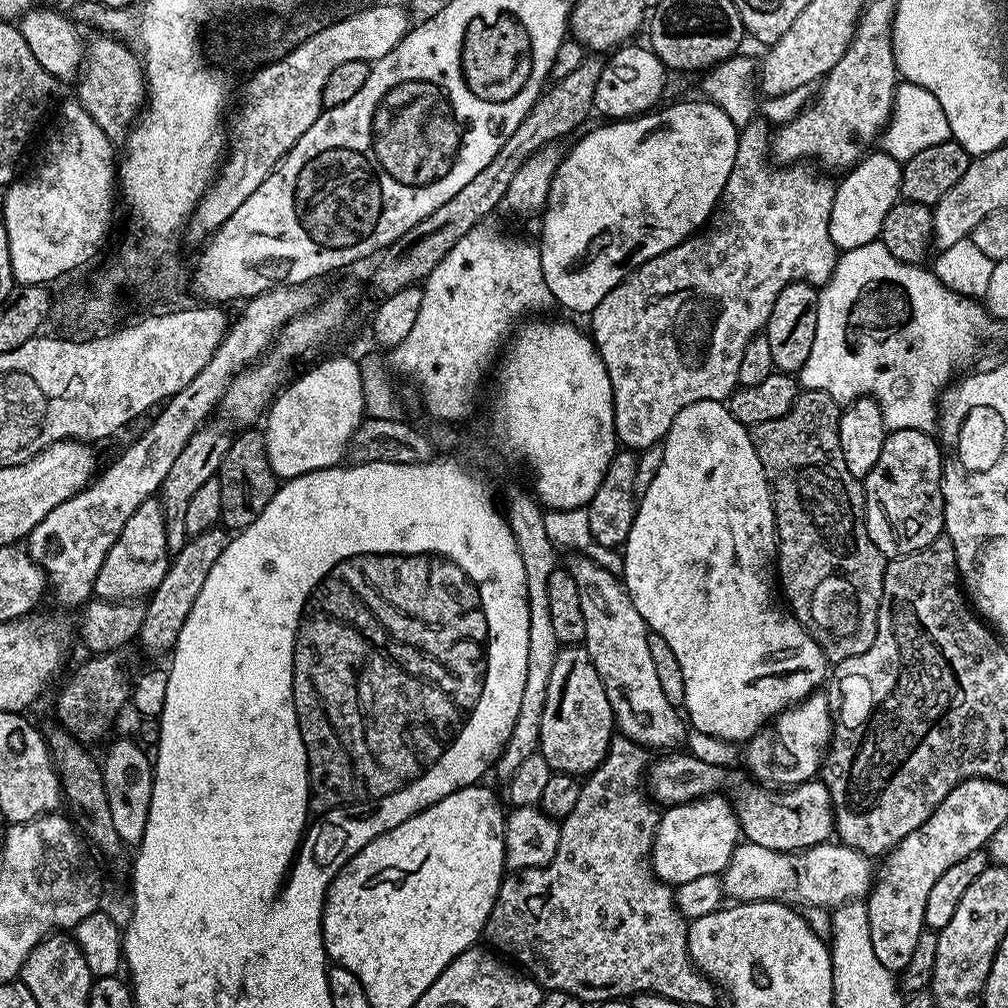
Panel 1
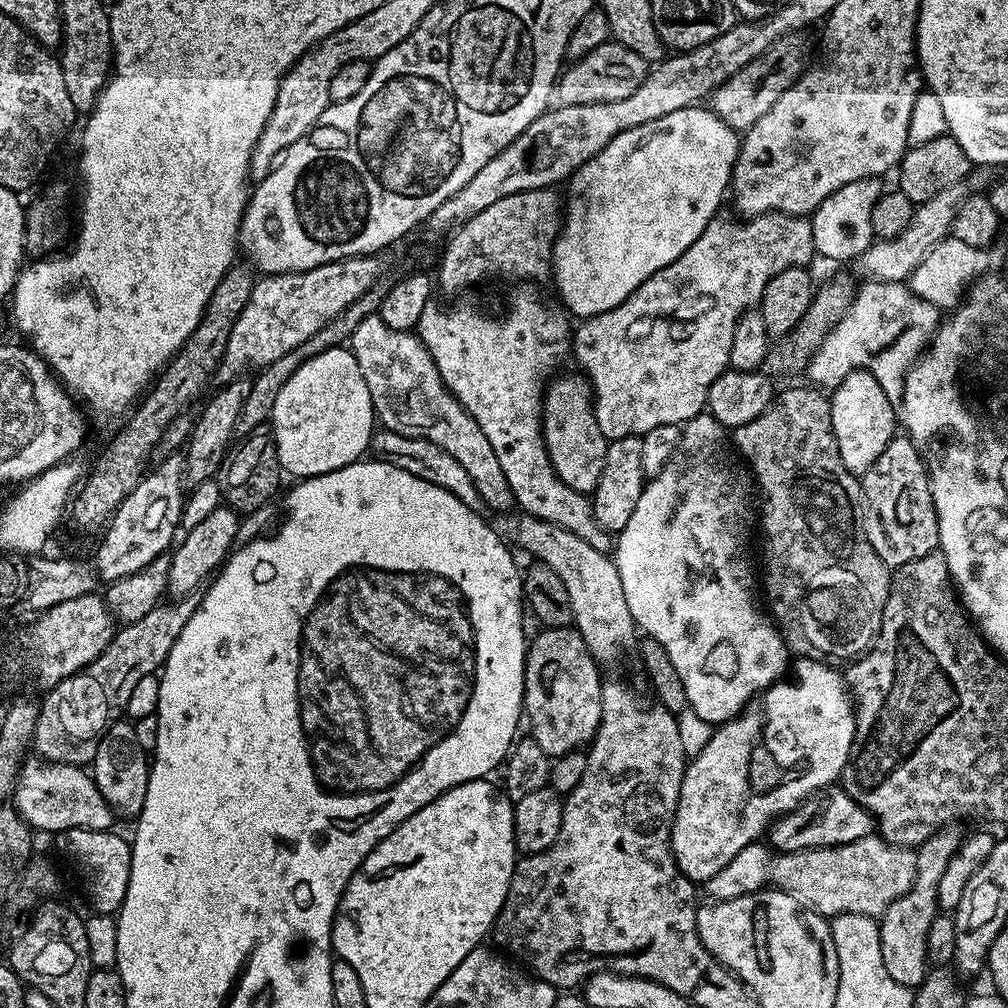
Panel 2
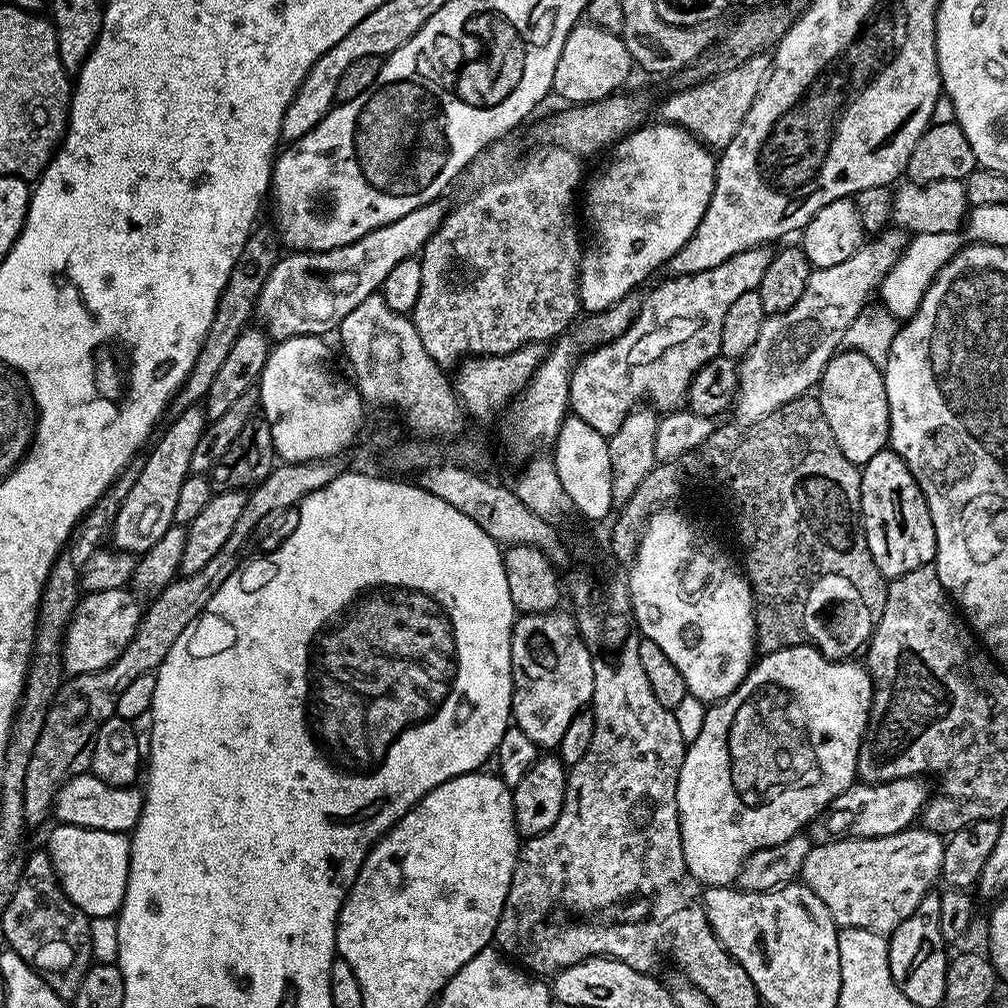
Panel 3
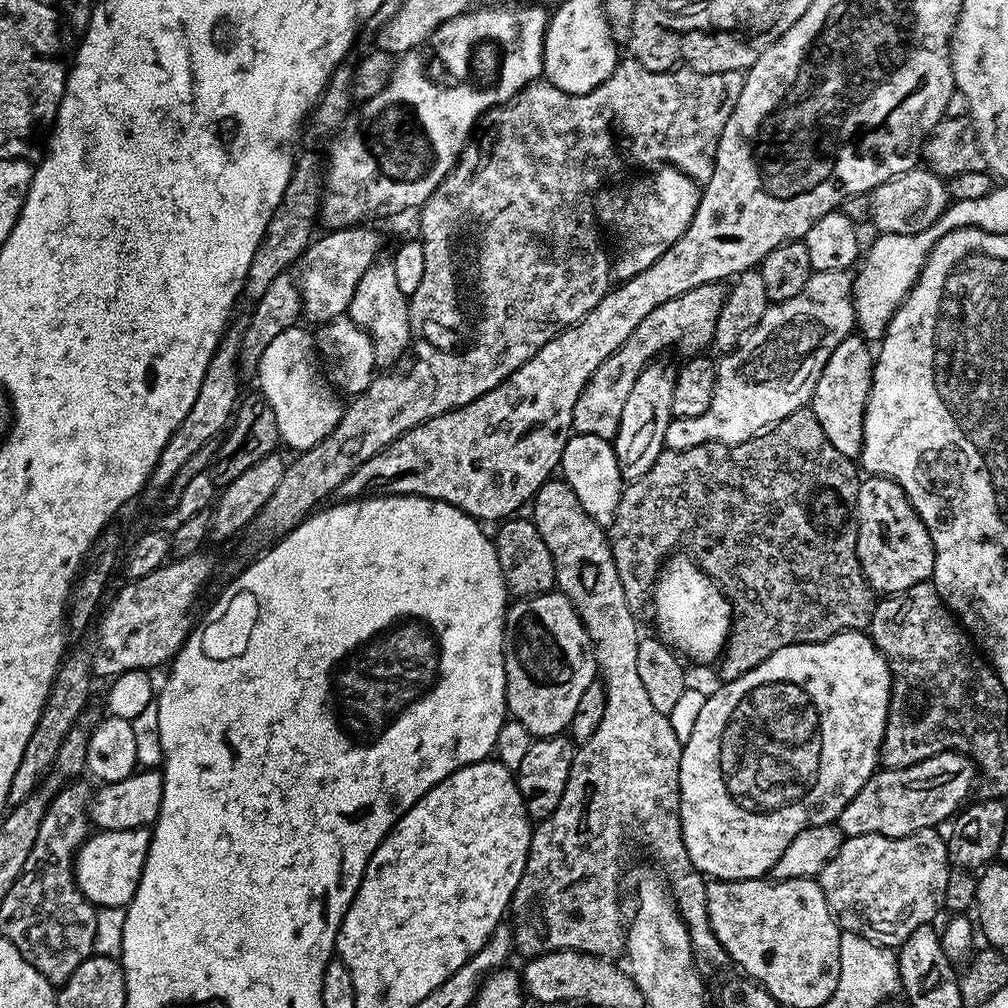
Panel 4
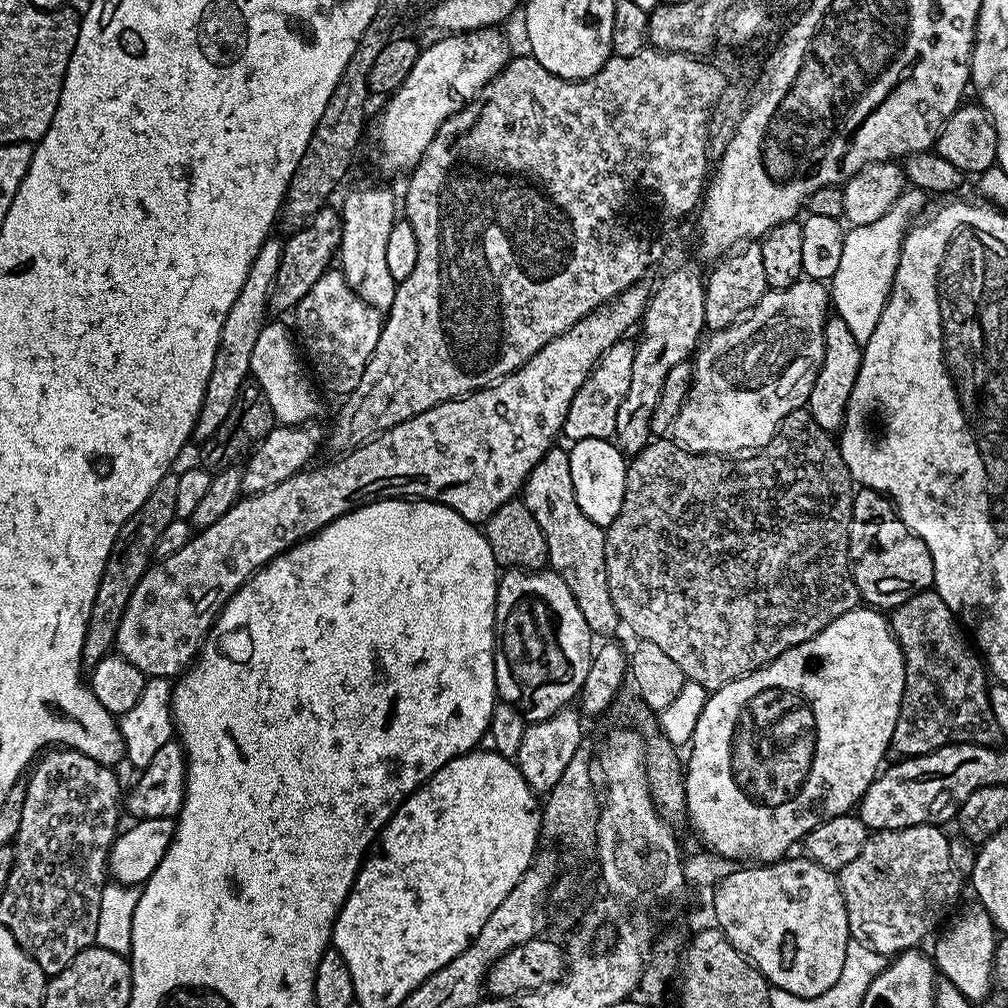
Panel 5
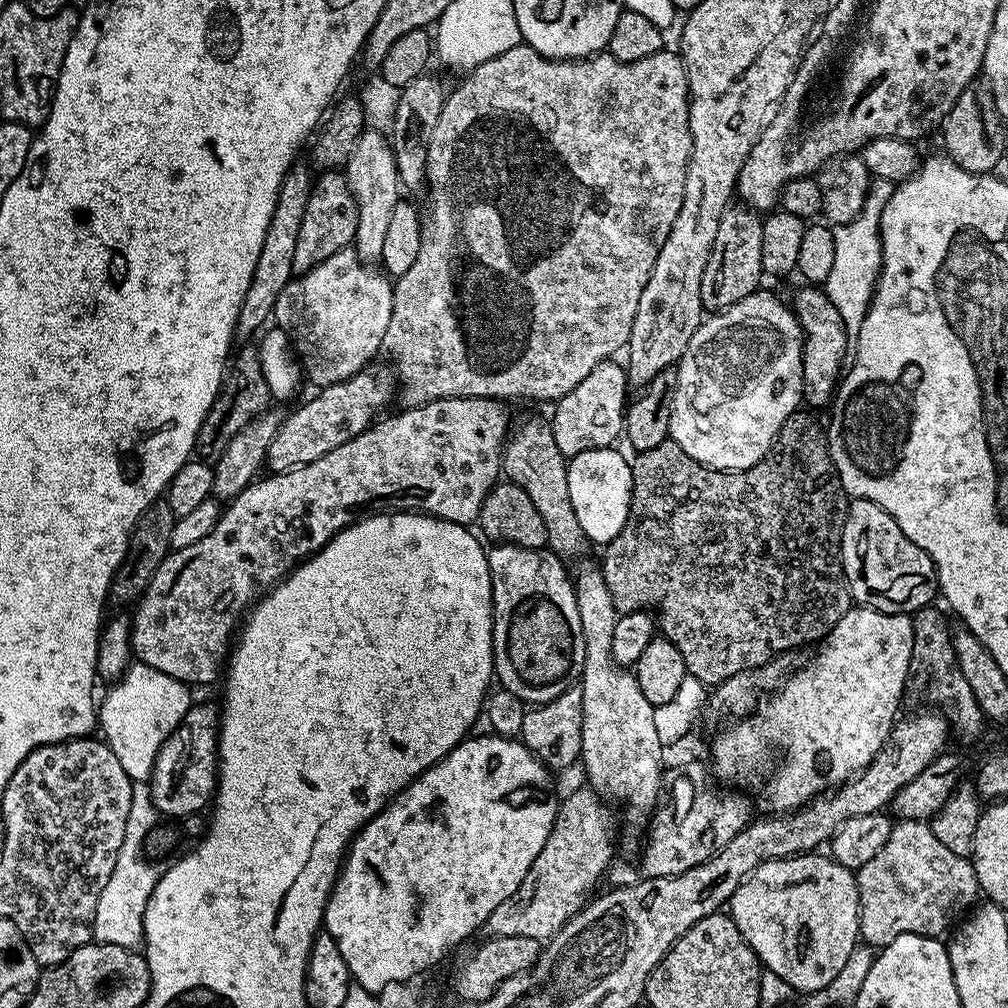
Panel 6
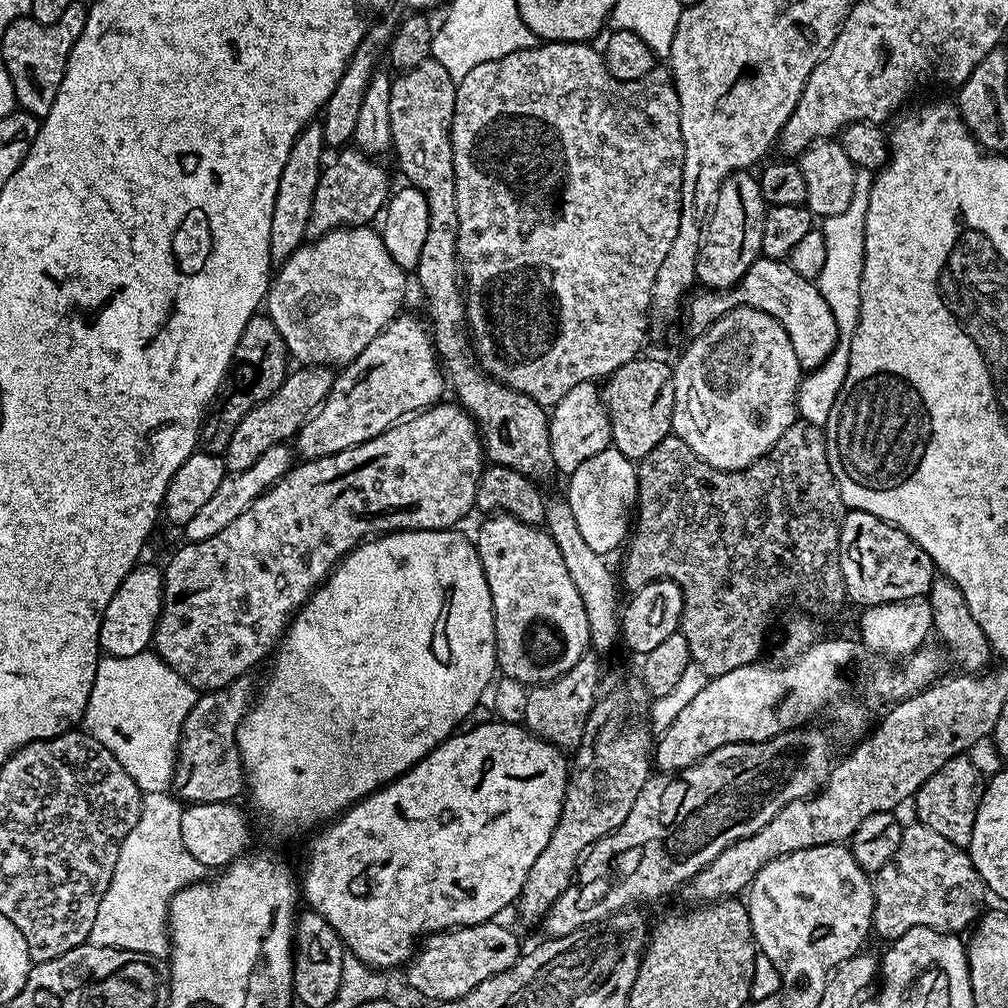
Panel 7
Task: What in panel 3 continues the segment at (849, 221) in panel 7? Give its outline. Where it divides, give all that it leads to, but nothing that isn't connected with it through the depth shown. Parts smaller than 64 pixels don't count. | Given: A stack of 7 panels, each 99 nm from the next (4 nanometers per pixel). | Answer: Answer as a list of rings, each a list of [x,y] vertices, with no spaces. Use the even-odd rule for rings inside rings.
[[[951,232],[918,234],[909,239],[908,247],[898,258],[895,266],[889,270],[878,289],[878,296],[884,299],[884,304],[888,307],[889,313],[884,308],[865,307],[864,311],[858,314],[858,318],[854,318],[854,322],[850,322],[850,326],[844,331],[843,347],[866,354],[866,358],[870,358],[870,362],[884,365],[888,360],[890,346],[898,331],[898,320],[895,320],[892,316],[900,316],[899,318],[915,316],[920,308],[922,298],[930,290],[936,275],[956,257],[956,253],[960,251],[961,247],[961,241],[956,241]]]

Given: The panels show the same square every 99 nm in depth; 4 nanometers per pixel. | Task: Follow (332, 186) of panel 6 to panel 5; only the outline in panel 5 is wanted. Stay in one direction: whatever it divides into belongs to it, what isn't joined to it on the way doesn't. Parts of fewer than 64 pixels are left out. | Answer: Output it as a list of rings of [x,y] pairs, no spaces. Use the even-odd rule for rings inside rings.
[[[325,206],[318,210],[308,219],[303,228],[293,231],[289,240],[283,241],[284,257],[278,266],[278,274],[274,278],[272,293],[268,295],[269,309],[280,312],[295,309],[306,294],[310,294],[310,286],[322,278],[322,274],[329,271],[331,262],[339,253],[340,243],[342,242],[342,216],[339,211],[336,212],[332,206]]]

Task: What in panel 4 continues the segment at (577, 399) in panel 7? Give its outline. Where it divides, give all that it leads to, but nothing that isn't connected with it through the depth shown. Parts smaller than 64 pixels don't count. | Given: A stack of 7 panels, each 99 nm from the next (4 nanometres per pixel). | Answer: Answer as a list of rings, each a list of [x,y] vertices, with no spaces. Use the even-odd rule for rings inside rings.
[[[709,282],[686,290],[686,294],[676,296],[673,300],[668,300],[665,304],[660,304],[654,310],[650,310],[650,314],[646,314],[646,318],[642,318],[642,322],[638,322],[638,326],[626,338],[626,342],[620,345],[617,352],[612,352],[610,358],[606,358],[602,362],[602,366],[598,366],[594,370],[594,374],[588,377],[586,386],[578,394],[578,402],[574,402],[572,407],[572,432],[576,434],[594,434],[598,438],[611,441],[616,436],[618,430],[618,422],[622,414],[622,406],[626,402],[626,394],[630,394],[630,386],[634,386],[634,378],[638,378],[638,374],[646,367],[647,364],[653,363],[655,352],[660,352],[663,348],[668,348],[673,344],[678,351],[684,352],[685,357],[695,356],[705,351],[704,347],[712,344],[712,335],[714,334],[714,326],[718,322],[718,310],[724,301],[726,288],[723,283]]]

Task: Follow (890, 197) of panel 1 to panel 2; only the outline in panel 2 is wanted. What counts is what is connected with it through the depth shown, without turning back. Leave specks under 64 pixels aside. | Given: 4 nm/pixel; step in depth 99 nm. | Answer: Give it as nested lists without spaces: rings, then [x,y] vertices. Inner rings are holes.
[[[859,180],[842,186],[842,190],[834,190],[830,198],[826,198],[811,213],[812,233],[814,234],[814,246],[817,253],[828,260],[852,260],[855,261],[874,242],[871,228],[871,211],[878,202],[882,187],[881,181]]]

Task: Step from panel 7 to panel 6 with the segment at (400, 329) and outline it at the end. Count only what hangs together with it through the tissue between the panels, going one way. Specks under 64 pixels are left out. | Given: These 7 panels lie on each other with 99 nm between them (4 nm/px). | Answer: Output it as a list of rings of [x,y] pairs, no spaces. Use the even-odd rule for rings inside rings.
[[[369,363],[358,374],[346,378],[346,382],[319,389],[313,400],[306,401],[301,408],[285,415],[278,426],[278,434],[274,434],[274,442],[270,442],[266,461],[269,473],[289,472],[310,462],[318,462],[318,458],[330,454],[330,450],[340,448],[342,442],[351,436],[362,434],[372,427],[377,417],[385,411],[383,408],[388,404],[388,395],[394,392],[393,369],[388,366],[383,368],[376,363]]]

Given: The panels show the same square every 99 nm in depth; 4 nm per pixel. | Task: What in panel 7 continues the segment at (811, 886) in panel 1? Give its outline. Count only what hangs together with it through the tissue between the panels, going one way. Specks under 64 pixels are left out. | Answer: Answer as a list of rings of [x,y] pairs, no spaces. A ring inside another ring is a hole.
[[[919,822],[909,823],[902,834],[902,842],[894,858],[882,870],[875,873],[872,885],[874,910],[872,911],[872,932],[880,935],[884,942],[897,940],[911,928],[933,928],[939,932],[963,933],[963,928],[971,929],[977,923],[985,907],[986,889],[978,870],[974,870],[972,859],[967,851],[954,842],[946,842],[942,834],[930,830],[930,826]]]

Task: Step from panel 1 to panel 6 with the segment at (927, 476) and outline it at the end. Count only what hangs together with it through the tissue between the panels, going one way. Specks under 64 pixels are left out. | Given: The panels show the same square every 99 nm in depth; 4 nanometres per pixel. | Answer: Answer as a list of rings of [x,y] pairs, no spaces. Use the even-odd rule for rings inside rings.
[[[853,499],[848,505],[848,517],[844,523],[844,529],[840,535],[840,561],[844,567],[844,579],[848,582],[848,590],[852,593],[852,599],[857,605],[865,608],[873,608],[879,612],[902,612],[915,614],[922,608],[929,607],[932,599],[937,599],[938,585],[936,583],[936,567],[926,550],[922,550],[878,506],[869,500]]]

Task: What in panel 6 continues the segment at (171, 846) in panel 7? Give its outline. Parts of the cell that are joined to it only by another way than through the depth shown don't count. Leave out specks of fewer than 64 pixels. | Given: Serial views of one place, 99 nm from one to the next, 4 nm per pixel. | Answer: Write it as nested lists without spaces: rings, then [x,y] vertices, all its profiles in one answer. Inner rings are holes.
[[[147,780],[135,781],[130,798],[130,814],[126,818],[126,834],[122,838],[122,850],[114,862],[114,870],[106,887],[102,889],[102,894],[98,894],[98,910],[92,923],[92,938],[95,943],[133,950],[143,945],[146,906],[150,902],[150,894],[154,894],[154,886],[160,881],[161,874],[161,869],[151,864],[152,860],[145,852],[148,833],[157,824],[158,813]]]

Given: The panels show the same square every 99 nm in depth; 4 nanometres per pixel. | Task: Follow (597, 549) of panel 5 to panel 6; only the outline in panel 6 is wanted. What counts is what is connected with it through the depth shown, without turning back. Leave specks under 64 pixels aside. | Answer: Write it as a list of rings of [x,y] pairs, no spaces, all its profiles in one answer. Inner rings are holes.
[[[532,416],[511,429],[502,449],[502,472],[511,483],[522,486],[522,490],[526,490],[526,495],[533,500],[542,522],[546,522],[547,547],[561,558],[583,557],[584,547],[589,547],[590,541],[582,526],[578,526],[574,506],[570,506],[568,460],[562,450],[558,450],[554,430],[545,417],[543,420],[540,416]]]

